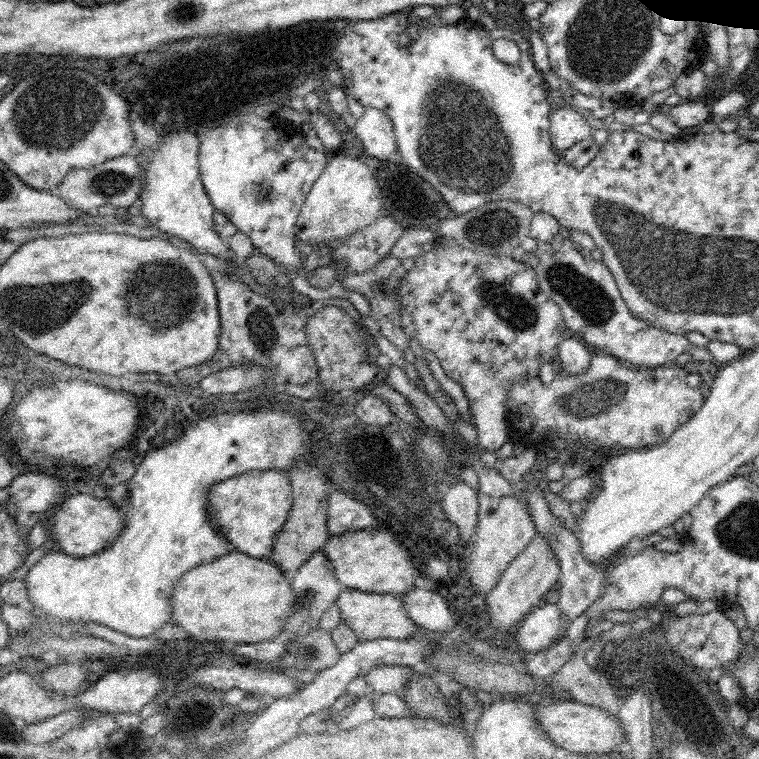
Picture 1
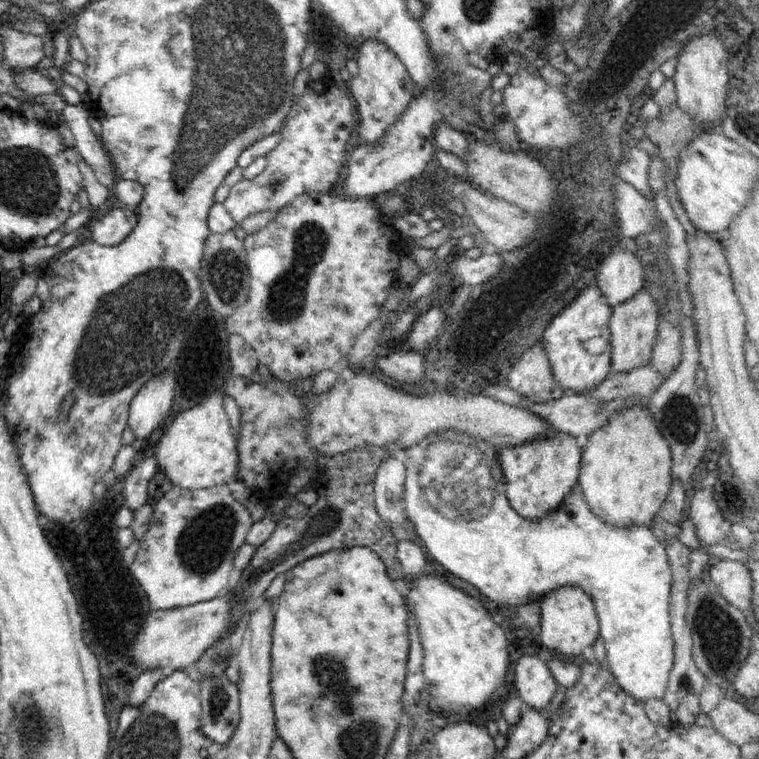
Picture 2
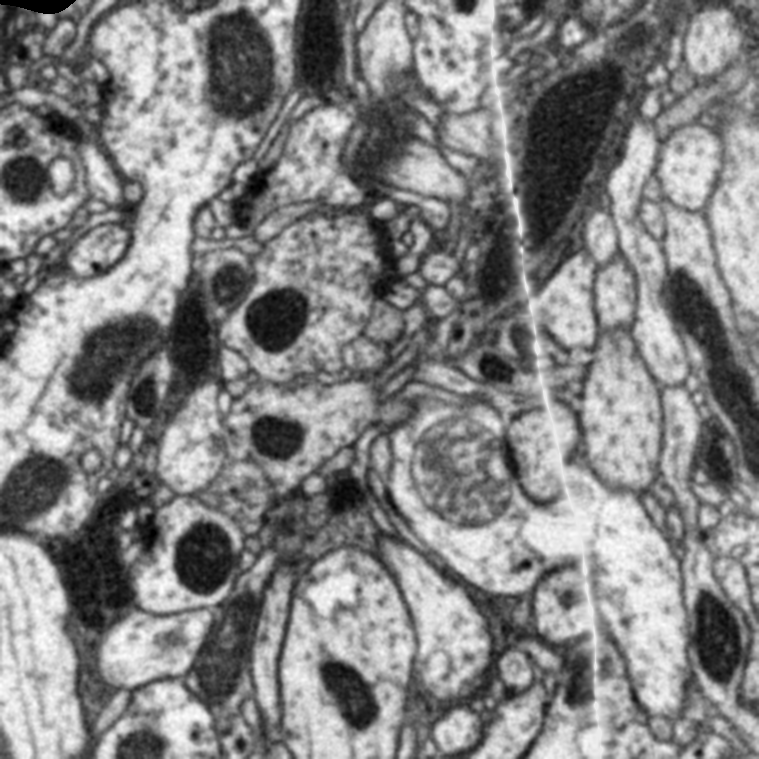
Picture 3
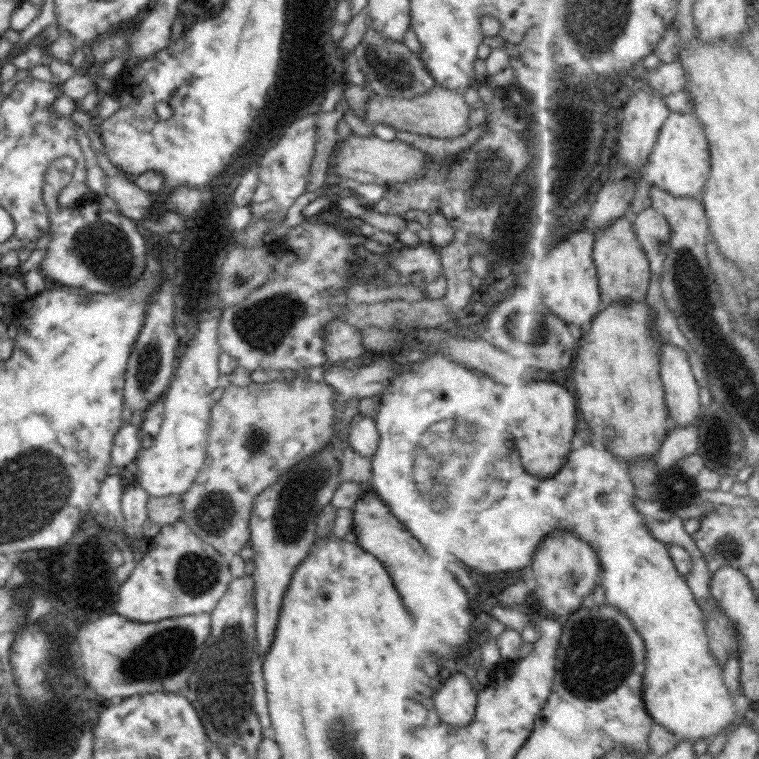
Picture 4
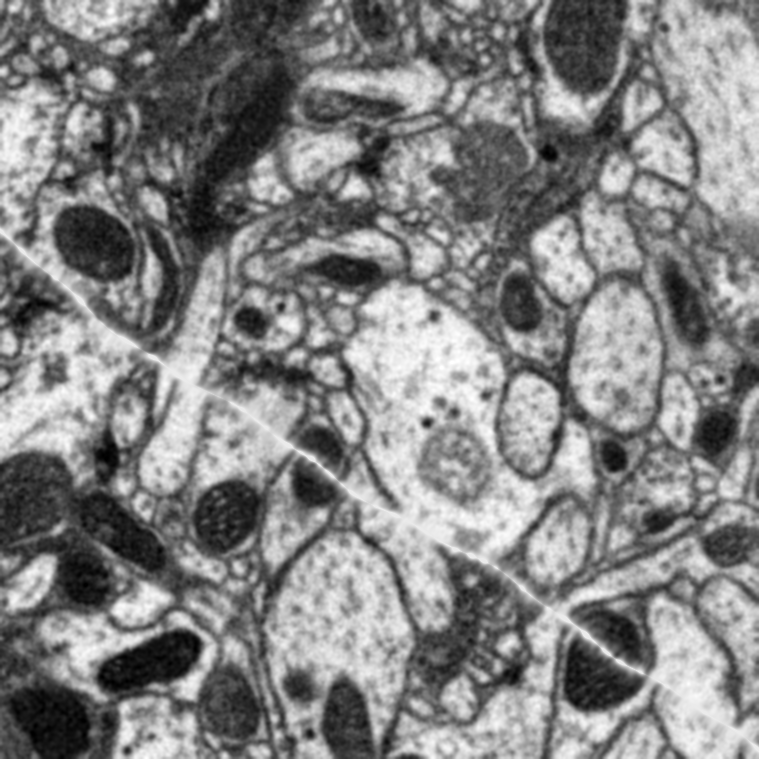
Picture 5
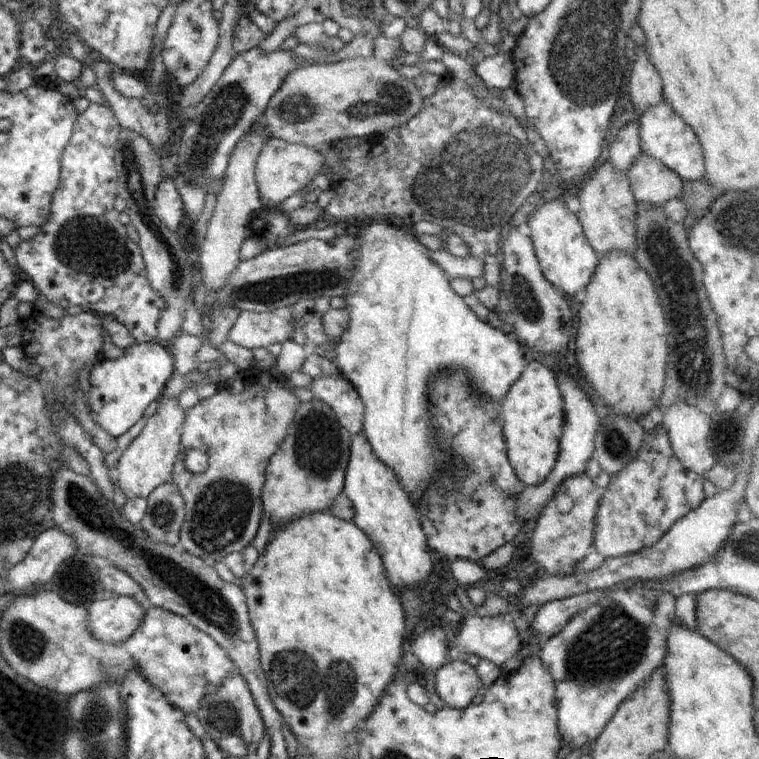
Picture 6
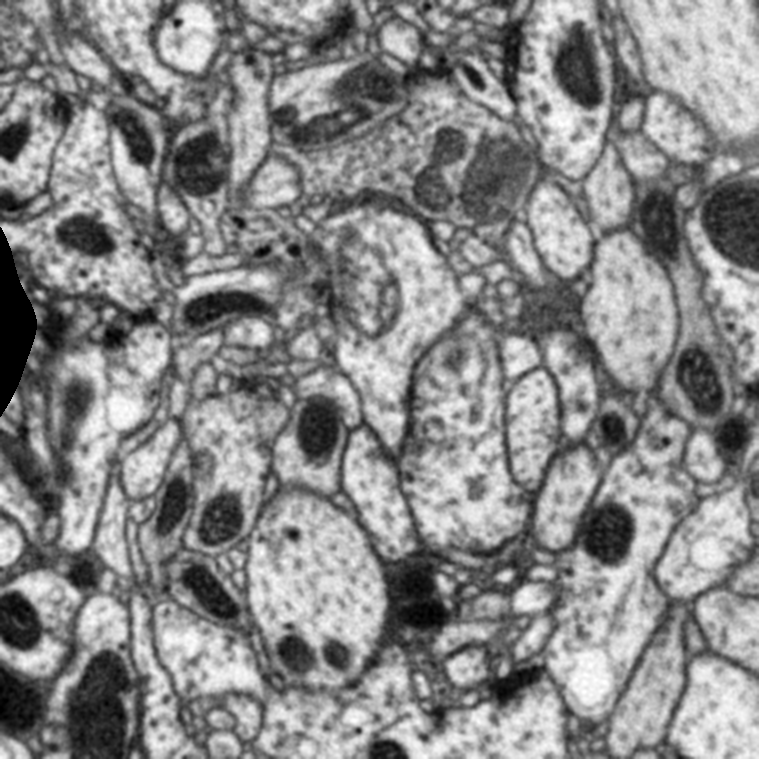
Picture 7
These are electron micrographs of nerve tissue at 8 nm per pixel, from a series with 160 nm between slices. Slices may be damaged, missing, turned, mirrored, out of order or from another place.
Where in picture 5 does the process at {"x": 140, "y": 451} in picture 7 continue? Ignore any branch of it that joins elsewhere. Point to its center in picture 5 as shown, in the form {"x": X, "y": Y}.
{"x": 163, "y": 468}

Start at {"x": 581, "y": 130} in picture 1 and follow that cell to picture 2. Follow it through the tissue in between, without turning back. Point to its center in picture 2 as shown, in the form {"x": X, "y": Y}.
{"x": 111, "y": 230}

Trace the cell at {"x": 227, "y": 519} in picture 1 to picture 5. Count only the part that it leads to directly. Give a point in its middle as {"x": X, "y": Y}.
{"x": 533, "y": 408}

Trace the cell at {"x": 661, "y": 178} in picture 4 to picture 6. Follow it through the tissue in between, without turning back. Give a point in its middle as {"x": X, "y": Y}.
{"x": 665, "y": 135}

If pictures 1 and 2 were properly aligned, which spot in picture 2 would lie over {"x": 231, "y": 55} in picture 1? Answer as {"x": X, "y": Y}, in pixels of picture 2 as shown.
{"x": 92, "y": 598}

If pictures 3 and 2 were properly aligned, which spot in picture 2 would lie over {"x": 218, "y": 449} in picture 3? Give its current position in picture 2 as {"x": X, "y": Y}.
{"x": 220, "y": 440}

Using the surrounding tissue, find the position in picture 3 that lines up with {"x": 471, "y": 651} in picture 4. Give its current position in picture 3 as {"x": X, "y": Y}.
{"x": 471, "y": 663}

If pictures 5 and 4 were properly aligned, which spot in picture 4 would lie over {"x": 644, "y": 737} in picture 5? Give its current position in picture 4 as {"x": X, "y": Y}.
{"x": 640, "y": 727}

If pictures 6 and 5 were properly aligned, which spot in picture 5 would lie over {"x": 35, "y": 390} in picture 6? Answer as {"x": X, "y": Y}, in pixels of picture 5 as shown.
{"x": 40, "y": 394}

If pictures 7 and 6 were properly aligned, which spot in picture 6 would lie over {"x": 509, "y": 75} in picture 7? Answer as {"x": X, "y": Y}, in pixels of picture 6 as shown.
{"x": 508, "y": 79}

